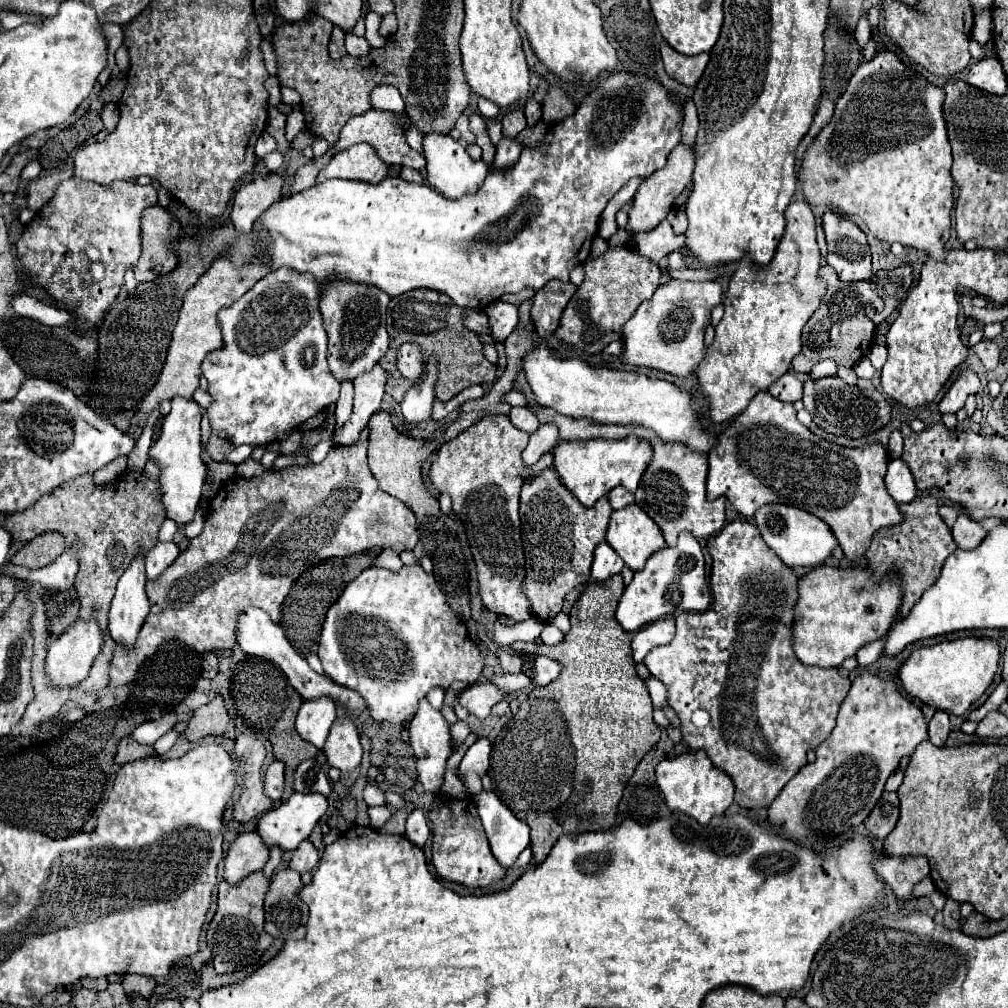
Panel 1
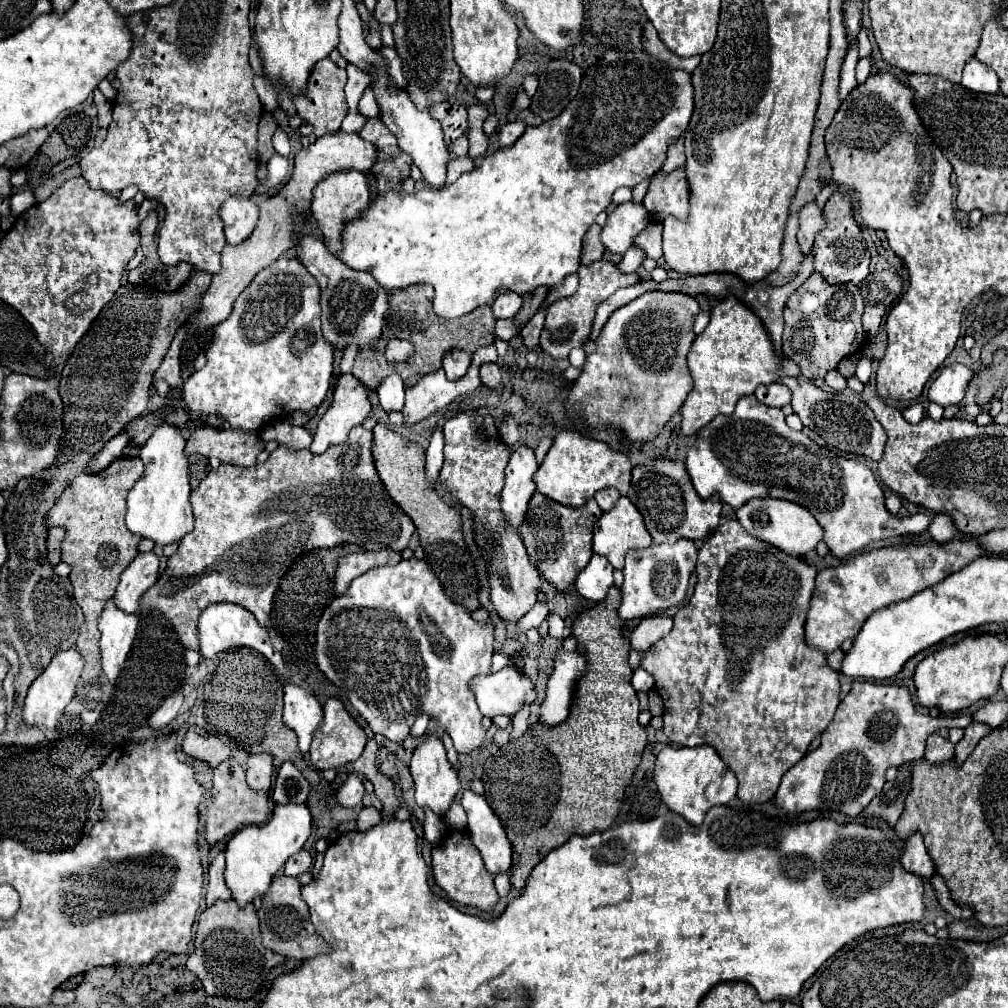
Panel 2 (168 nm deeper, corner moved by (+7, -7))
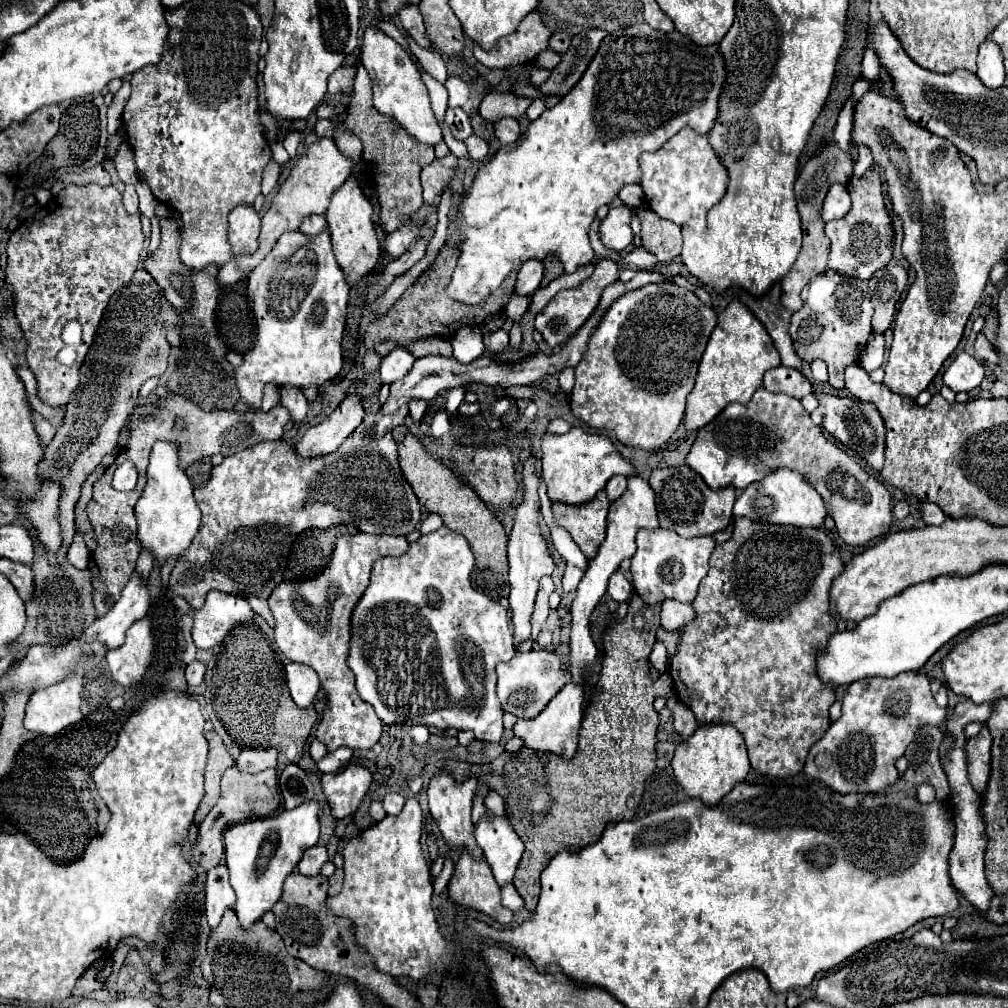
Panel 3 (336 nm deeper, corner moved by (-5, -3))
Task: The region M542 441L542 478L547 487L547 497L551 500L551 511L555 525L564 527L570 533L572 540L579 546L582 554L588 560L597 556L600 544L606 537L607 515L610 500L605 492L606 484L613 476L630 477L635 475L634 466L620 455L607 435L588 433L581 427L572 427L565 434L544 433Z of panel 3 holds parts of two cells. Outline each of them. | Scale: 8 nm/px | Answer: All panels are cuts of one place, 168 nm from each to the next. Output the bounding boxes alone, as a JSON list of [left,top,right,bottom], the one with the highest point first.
[[542,427,635,505],[551,490,610,560]]

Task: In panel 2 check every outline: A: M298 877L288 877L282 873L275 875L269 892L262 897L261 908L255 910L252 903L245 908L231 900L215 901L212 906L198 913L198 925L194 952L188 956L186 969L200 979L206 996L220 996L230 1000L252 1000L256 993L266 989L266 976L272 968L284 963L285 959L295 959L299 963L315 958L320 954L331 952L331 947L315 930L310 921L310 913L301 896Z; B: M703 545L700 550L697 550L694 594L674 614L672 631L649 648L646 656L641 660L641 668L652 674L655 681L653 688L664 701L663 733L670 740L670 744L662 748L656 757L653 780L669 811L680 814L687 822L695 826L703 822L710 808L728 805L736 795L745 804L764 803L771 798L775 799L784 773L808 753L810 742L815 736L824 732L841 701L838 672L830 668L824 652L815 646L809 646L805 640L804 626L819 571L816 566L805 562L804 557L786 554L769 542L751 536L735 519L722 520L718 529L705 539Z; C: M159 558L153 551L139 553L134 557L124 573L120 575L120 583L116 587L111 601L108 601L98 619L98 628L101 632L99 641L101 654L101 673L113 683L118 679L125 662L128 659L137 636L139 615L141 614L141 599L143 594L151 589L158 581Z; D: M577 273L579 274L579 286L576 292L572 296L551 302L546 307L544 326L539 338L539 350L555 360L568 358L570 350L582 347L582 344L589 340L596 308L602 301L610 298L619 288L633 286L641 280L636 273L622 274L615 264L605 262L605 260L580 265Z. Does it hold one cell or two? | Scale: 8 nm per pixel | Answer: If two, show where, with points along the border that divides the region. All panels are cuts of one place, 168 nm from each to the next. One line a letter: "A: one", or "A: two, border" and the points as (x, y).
A: two, border (257, 911), (258, 928), (262, 943), (269, 950), (279, 953), (285, 958)
B: two, border (670, 744), (695, 746), (704, 743), (711, 745), (735, 775), (737, 779), (737, 794)
C: two, border (111, 601), (117, 608), (122, 609), (126, 613), (135, 612), (138, 615)
D: one

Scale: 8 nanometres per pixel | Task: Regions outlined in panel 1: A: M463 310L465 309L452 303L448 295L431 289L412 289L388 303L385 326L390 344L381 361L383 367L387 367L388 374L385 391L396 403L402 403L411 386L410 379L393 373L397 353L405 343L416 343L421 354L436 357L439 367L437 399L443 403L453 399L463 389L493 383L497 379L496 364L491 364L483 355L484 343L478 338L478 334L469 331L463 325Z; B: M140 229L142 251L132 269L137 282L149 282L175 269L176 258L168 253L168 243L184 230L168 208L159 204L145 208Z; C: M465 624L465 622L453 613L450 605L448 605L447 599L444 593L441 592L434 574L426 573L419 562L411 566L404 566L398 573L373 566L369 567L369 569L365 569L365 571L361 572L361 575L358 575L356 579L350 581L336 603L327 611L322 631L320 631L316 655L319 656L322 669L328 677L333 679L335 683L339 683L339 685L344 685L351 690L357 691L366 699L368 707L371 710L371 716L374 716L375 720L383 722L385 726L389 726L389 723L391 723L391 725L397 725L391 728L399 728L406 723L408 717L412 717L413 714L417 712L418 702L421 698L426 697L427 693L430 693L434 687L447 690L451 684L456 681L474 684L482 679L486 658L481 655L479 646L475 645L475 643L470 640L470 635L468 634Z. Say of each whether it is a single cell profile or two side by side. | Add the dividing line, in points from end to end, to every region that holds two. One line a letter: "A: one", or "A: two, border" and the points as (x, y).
A: one
B: one
C: one

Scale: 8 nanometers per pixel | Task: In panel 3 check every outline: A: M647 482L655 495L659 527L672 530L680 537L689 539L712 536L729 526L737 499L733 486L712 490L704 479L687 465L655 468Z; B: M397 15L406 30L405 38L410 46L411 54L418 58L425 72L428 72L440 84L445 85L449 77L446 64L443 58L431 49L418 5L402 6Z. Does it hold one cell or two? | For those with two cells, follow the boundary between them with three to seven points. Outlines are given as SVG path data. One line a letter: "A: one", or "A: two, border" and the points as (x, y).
A: one
B: two, border (406, 33), (417, 43), (430, 49)

